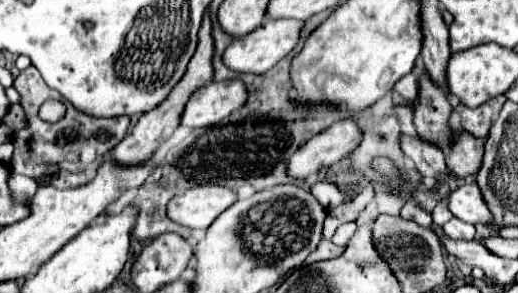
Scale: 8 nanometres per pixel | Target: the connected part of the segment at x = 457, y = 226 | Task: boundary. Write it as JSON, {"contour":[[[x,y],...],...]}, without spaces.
{"contour":[[[451,219],[443,225],[443,231],[447,237],[451,239],[465,239],[465,241],[471,241],[475,237],[475,227],[461,221],[461,219]]]}

